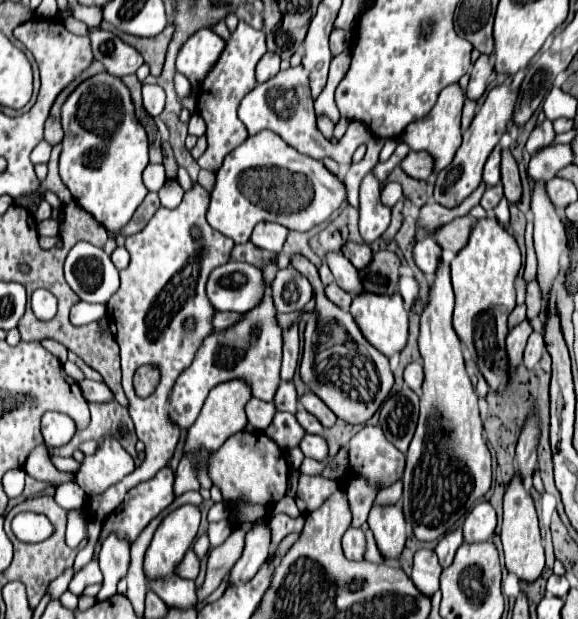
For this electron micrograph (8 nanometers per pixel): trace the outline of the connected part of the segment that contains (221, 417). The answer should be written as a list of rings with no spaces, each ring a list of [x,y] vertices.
[[[231,380],[229,384],[219,384],[217,388],[213,388],[199,412],[199,418],[195,420],[195,424],[187,430],[187,438],[185,438],[185,448],[183,448],[183,454],[185,456],[197,456],[199,458],[199,464],[197,464],[197,478],[199,478],[199,484],[201,488],[211,488],[211,478],[207,474],[207,462],[205,458],[201,456],[201,448],[207,450],[209,454],[217,452],[221,448],[221,444],[241,432],[247,424],[245,420],[245,410],[243,410],[243,404],[247,404],[249,400],[249,388],[245,388],[245,384],[237,384],[237,380]]]

